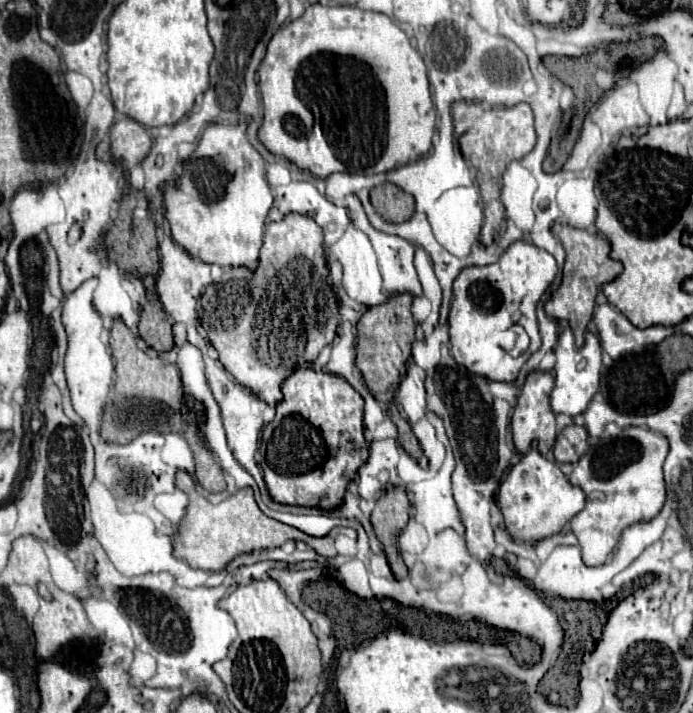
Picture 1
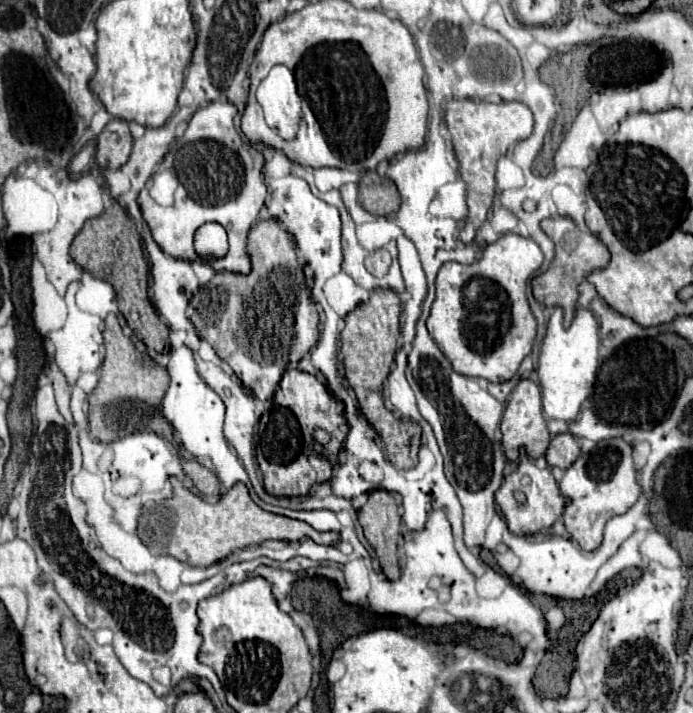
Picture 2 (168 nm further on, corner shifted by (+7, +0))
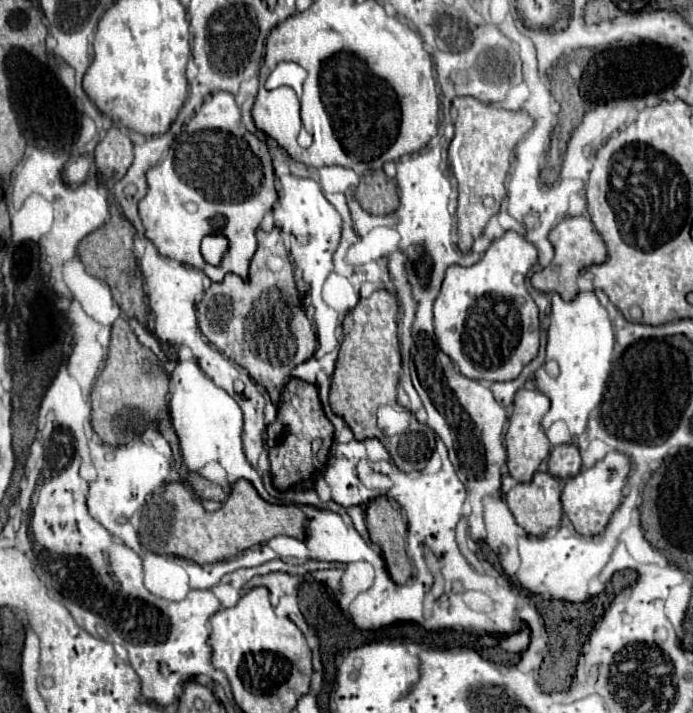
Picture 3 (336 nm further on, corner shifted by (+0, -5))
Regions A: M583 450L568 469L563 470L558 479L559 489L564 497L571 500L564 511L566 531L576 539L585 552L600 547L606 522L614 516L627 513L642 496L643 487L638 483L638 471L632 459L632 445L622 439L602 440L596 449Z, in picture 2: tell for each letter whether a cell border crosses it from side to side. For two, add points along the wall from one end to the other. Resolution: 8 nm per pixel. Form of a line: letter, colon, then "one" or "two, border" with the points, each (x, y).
A: one

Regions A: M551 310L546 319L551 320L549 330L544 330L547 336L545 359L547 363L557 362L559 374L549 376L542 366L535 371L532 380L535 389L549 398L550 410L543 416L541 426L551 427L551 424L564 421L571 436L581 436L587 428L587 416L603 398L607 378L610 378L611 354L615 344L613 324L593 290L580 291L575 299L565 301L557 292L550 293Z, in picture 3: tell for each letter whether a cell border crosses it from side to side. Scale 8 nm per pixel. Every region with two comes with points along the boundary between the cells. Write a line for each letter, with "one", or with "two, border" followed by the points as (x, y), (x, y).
A: one

